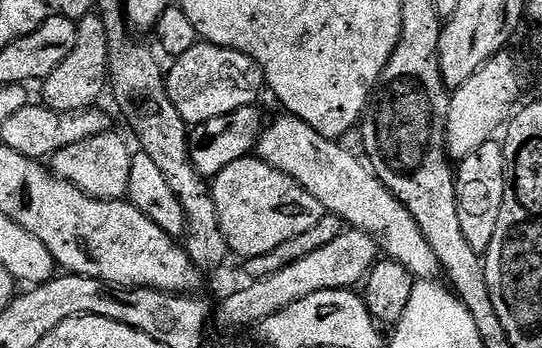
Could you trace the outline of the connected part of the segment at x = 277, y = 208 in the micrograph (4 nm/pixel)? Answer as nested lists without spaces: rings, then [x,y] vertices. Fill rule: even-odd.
[[[255,156],[234,160],[234,164],[222,168],[222,172],[218,172],[218,176],[211,179],[210,185],[212,199],[218,207],[220,231],[226,236],[229,251],[235,257],[237,254],[240,260],[266,256],[266,252],[274,252],[278,244],[286,244],[286,240],[294,240],[294,236],[302,236],[302,232],[314,228],[314,224],[318,224],[326,213],[324,205],[314,200],[314,196],[310,196],[310,192],[306,192],[306,188],[302,188],[298,180],[270,168],[270,164]]]

